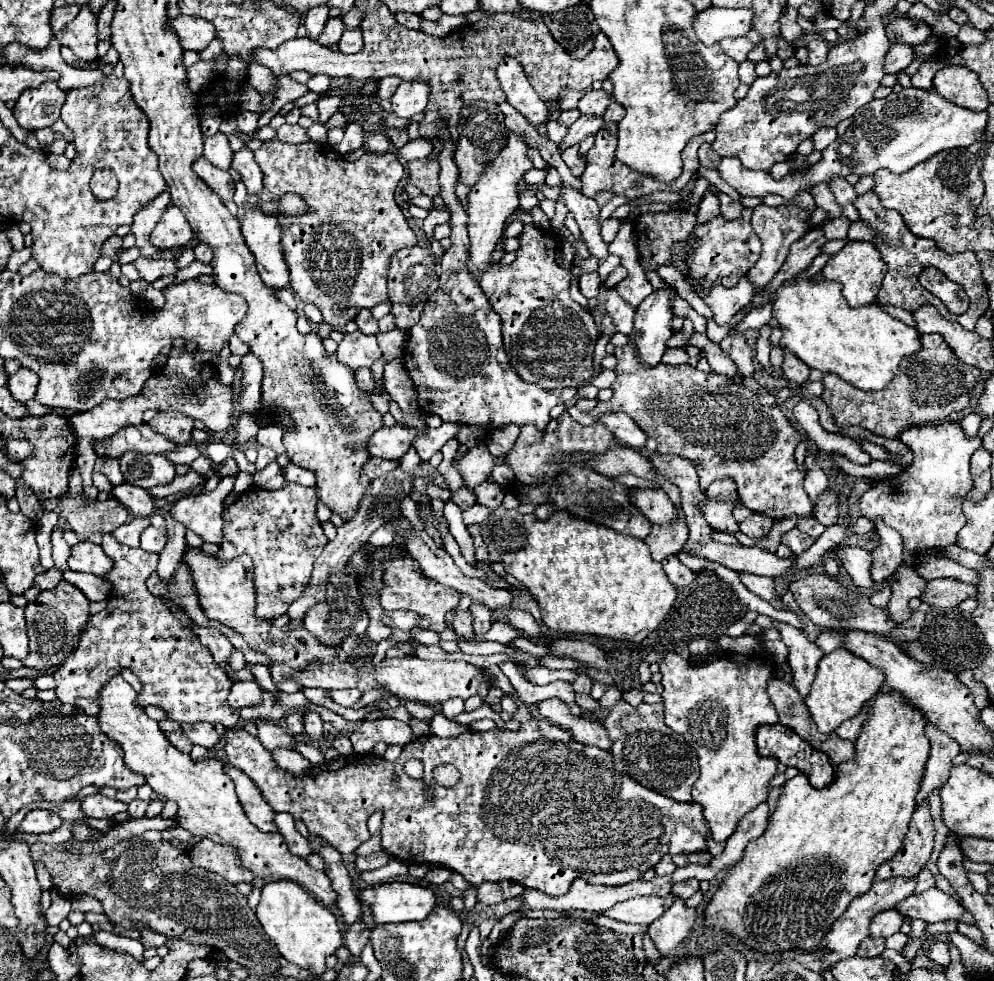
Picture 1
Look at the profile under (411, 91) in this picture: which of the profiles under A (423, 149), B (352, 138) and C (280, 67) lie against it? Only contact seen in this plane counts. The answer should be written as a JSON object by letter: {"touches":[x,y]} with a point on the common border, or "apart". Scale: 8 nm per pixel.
{"A":"apart","B":"apart","C":{"touches":[423,81]}}

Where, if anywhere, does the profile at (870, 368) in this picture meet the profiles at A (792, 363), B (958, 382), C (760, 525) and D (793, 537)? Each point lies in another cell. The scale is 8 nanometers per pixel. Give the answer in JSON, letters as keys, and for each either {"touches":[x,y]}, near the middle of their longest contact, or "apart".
{"A":{"touches":[799,358]},"B":{"touches":[882,387]},"C":"apart","D":"apart"}

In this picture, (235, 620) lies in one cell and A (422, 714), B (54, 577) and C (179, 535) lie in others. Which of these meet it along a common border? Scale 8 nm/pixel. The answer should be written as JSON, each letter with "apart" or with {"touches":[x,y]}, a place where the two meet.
{"A":{"touches":[421,702]},"B":"apart","C":{"touches":[183,554]}}

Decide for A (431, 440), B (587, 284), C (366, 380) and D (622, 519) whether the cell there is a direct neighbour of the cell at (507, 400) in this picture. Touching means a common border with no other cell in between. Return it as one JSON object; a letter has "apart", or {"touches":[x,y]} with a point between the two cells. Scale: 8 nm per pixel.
{"A":{"touches":[453,422]},"B":"apart","C":"apart","D":{"touches":[533,426]}}

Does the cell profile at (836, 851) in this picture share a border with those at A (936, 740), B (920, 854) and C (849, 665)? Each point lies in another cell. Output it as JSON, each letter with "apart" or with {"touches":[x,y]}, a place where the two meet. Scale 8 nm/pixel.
{"A":{"touches":[926,762]},"B":{"touches":[902,843]},"C":{"touches":[874,695]}}

